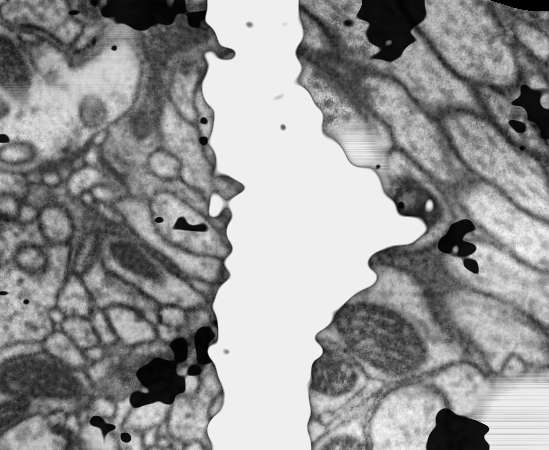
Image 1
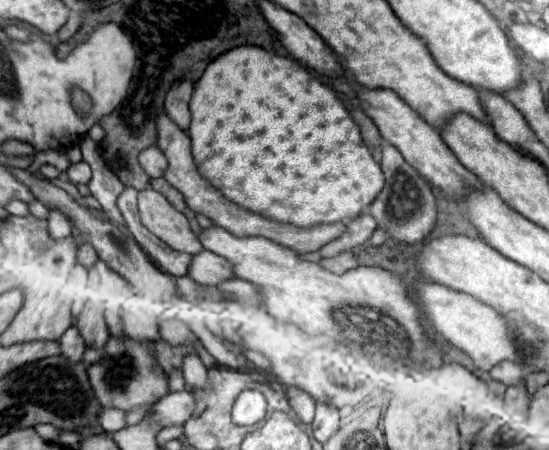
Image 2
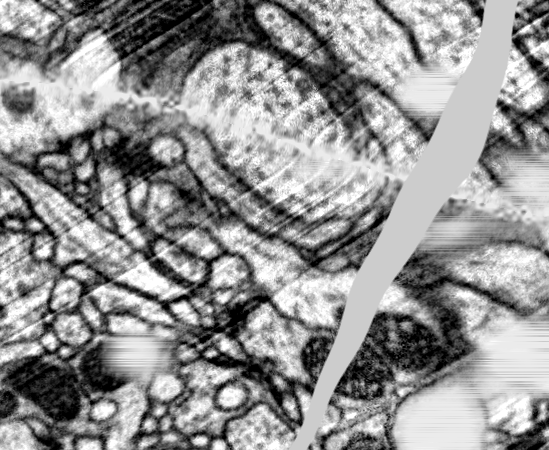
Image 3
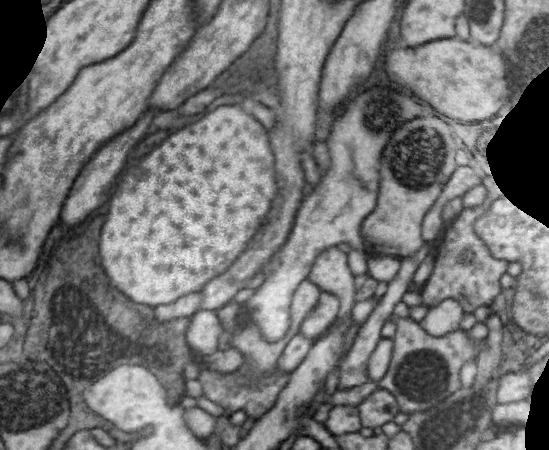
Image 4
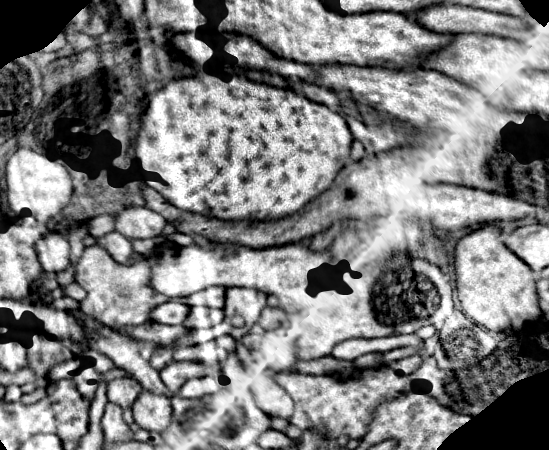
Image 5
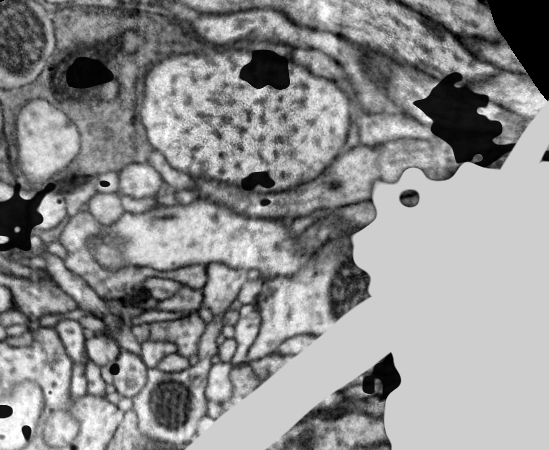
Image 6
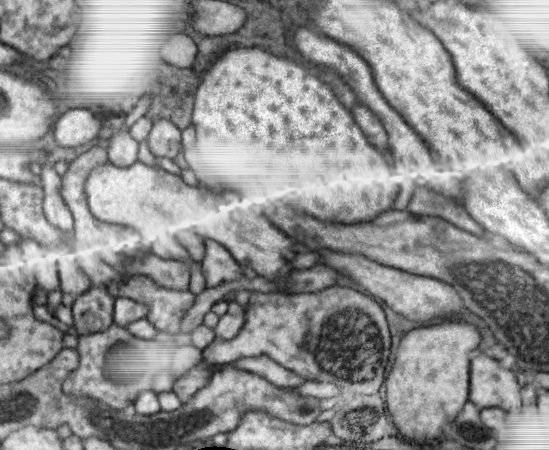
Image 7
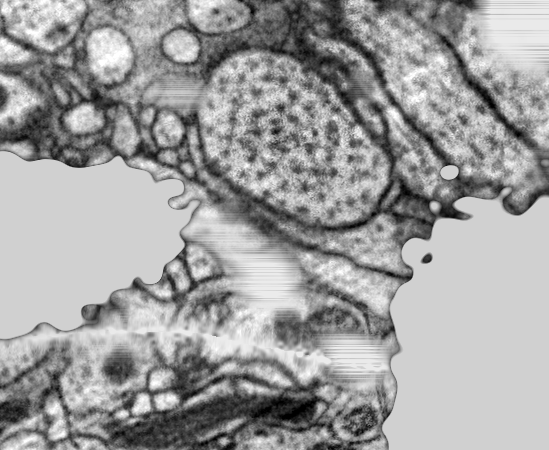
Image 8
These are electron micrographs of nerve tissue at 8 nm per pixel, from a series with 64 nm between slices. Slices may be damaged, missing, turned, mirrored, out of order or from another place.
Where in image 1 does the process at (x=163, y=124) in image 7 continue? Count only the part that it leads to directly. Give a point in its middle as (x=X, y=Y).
(x=164, y=165)

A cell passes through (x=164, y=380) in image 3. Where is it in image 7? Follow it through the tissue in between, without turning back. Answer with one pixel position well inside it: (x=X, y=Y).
(x=184, y=358)

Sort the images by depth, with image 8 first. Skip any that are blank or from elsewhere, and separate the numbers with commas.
8, 7, 6, 5, 4, 3, 2, 1

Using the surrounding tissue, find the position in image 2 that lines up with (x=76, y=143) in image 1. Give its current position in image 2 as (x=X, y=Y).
(x=70, y=139)

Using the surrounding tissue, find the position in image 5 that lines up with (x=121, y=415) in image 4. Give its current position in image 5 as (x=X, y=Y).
(x=17, y=192)

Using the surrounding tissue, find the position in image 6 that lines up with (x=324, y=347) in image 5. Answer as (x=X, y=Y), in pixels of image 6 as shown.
(x=278, y=339)

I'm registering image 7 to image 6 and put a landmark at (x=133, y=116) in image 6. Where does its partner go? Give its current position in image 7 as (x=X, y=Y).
(x=190, y=85)

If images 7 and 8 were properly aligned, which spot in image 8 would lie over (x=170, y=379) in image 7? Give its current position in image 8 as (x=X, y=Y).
(x=168, y=382)

